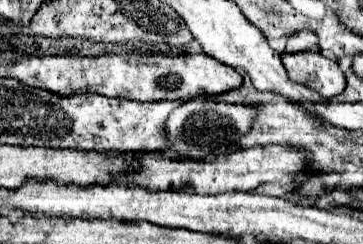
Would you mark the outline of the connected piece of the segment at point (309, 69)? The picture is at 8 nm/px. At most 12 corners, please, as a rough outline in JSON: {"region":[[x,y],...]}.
{"region":[[282,53],[288,77],[334,99],[346,89],[322,53]]}

